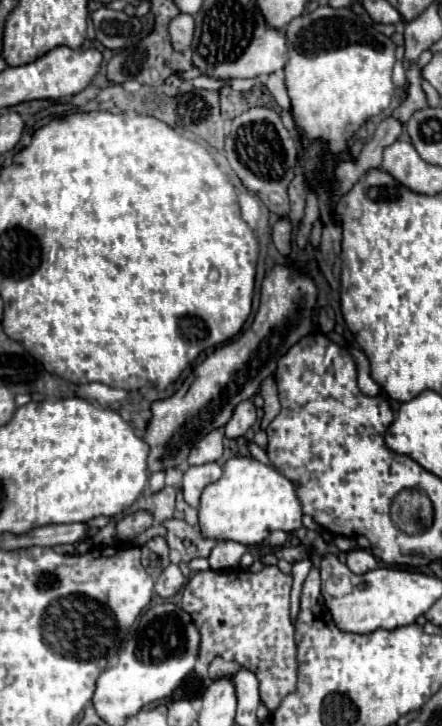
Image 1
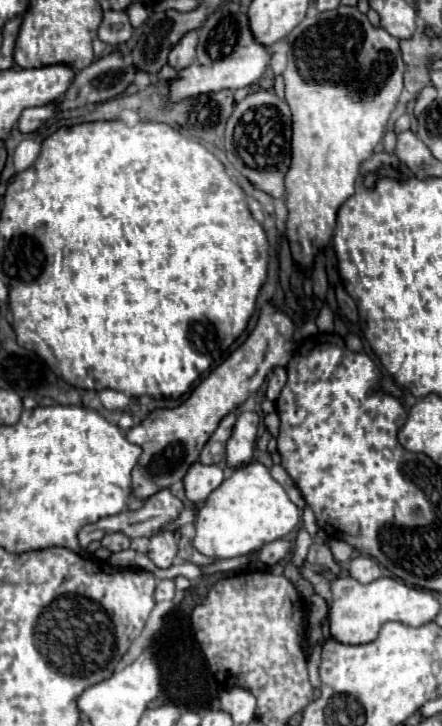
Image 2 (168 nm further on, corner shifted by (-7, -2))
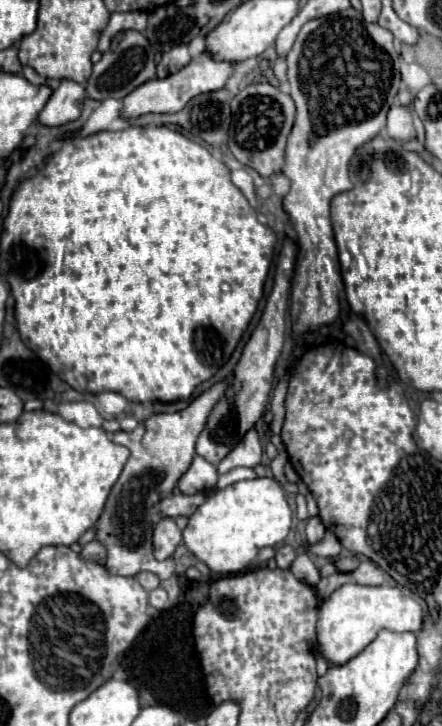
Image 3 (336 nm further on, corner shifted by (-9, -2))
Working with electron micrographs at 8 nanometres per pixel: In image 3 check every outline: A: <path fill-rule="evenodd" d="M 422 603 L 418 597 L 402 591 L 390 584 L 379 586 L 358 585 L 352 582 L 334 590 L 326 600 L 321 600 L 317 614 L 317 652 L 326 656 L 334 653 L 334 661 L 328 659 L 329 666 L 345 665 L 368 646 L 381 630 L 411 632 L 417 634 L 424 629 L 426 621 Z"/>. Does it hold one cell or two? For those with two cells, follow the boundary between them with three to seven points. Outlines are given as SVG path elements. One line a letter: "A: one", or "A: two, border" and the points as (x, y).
A: one

